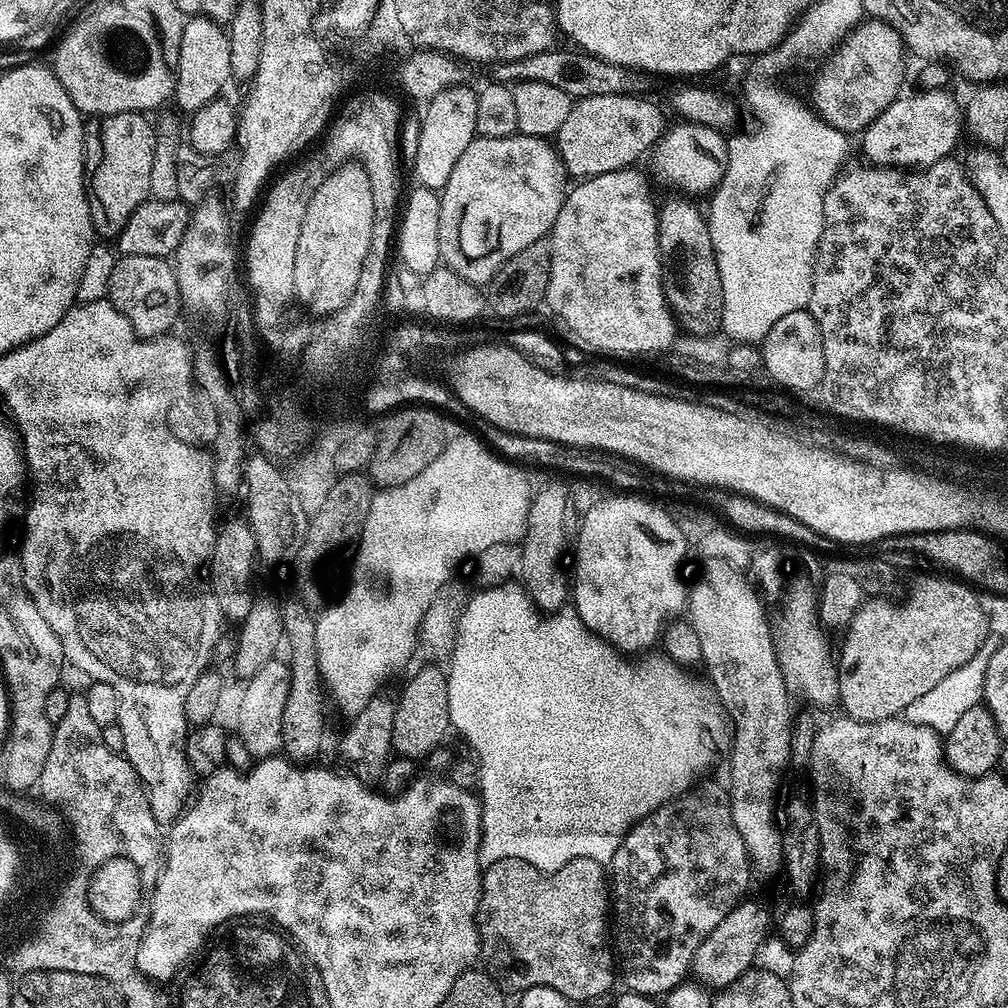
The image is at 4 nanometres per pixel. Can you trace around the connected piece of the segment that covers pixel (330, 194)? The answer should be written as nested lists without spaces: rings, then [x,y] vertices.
[[[358,162],[343,164],[326,179],[308,203],[295,255],[295,299],[305,304],[316,318],[339,311],[355,294],[362,264],[370,248],[374,223],[374,201],[370,178]]]

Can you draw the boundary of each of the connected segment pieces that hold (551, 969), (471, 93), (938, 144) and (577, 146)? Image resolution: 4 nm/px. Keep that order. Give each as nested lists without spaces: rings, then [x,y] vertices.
[[[502,858],[498,862],[487,865],[480,878],[480,905],[476,911],[476,929],[481,938],[481,959],[485,971],[497,982],[505,995],[516,996],[532,989],[534,986],[548,986],[558,990],[560,994],[573,1003],[586,1002],[604,995],[616,982],[616,960],[610,943],[610,932],[606,916],[610,914],[610,884],[606,879],[605,865],[599,864],[594,858],[574,858],[566,862],[557,872],[539,872],[530,862],[518,858]]]
[[[457,86],[442,90],[427,101],[424,117],[420,120],[420,133],[416,136],[416,157],[412,160],[412,172],[416,175],[415,183],[422,188],[443,190],[450,182],[450,174],[458,158],[462,158],[466,146],[475,140],[476,119],[478,118],[477,89],[469,86]]]
[[[923,90],[896,97],[859,137],[869,165],[897,170],[920,170],[953,155],[962,132],[962,109],[946,90]]]
[[[594,94],[593,96],[581,96],[573,103],[566,122],[562,122],[562,126],[554,137],[554,147],[560,153],[560,161],[564,163],[565,173],[569,177],[587,178],[607,172],[617,172],[620,168],[635,165],[636,159],[646,155],[651,148],[653,151],[654,145],[666,131],[665,109],[663,107],[660,109],[652,100],[643,100],[642,97],[636,95]]]

